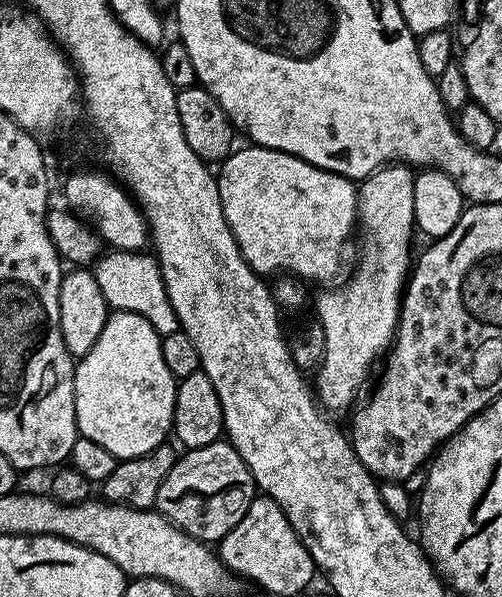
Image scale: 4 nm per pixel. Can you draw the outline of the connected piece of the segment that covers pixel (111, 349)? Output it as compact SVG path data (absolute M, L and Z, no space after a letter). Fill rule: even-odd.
M117 310L115 312L109 313L108 319L106 320L106 324L102 328L102 336L98 336L98 344L94 344L94 348L90 348L90 352L86 352L86 356L84 358L82 358L82 359L79 359L79 361L77 361L75 363L75 366L74 366L74 408L76 409L76 429L78 431L79 437L81 437L81 438L89 438L90 440L94 440L94 444L102 444L102 448L106 448L106 452L110 452L118 460L123 460L125 458L137 458L138 456L142 456L143 454L149 454L149 452L152 451L155 446L163 446L163 445L165 445L165 442L166 442L167 438L164 438L164 437L166 437L166 436L169 437L169 434L170 434L170 431L171 431L171 428L172 428L172 419L171 419L171 417L164 416L164 419L162 419L161 422L156 422L156 423L152 423L150 419L144 418L144 417L147 416L147 414L152 414L152 413L155 412L155 410L162 409L163 406L164 406L164 402L165 402L164 409L165 409L165 407L171 408L171 406L173 406L173 404L176 403L176 388L177 388L178 382L177 382L177 379L173 378L173 376L170 373L170 371L166 368L166 360L164 360L162 358L162 348L160 347L160 339L161 339L161 337L162 336L159 334L159 332L157 332L157 330L154 329L153 326L150 324L150 320L146 320L140 314L135 314L134 312L126 312L125 310ZM115 354L121 354L121 356L124 357L124 358L133 358L133 360L136 361L136 363L134 363L133 366L132 366L132 370L133 370L132 378L133 378L134 381L136 381L136 383L134 383L132 387L124 386L124 387L121 388L121 390L120 390L120 402L124 406L129 406L129 408L132 409L133 412L136 413L138 417L144 418L144 419L136 418L136 419L133 420L132 423L129 424L129 426L111 426L110 423L104 422L112 414L112 406L111 406L110 403L108 403L108 358L114 357Z

